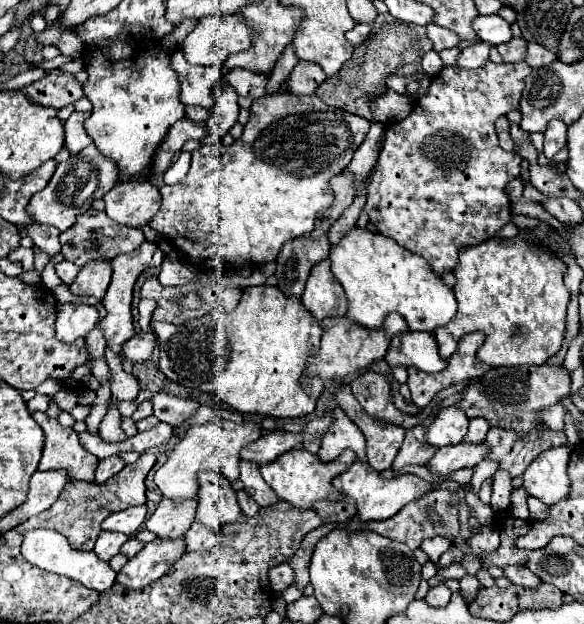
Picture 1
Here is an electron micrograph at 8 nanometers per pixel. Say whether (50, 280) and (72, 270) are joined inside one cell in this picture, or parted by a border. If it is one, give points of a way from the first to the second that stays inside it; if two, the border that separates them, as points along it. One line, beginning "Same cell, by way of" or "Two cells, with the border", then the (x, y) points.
Two cells, with the border (63, 282), (62, 279), (60, 279), (60, 277), (56, 275), (55, 267), (56, 263), (60, 263), (60, 261), (65, 260)

